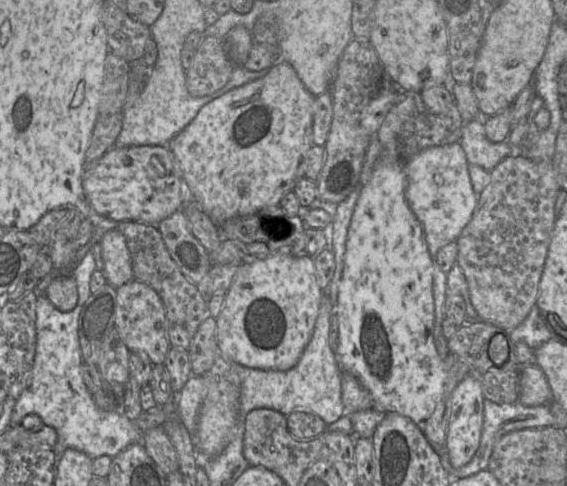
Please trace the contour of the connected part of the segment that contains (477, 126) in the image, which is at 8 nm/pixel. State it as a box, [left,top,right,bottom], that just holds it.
[460,116,514,171]

